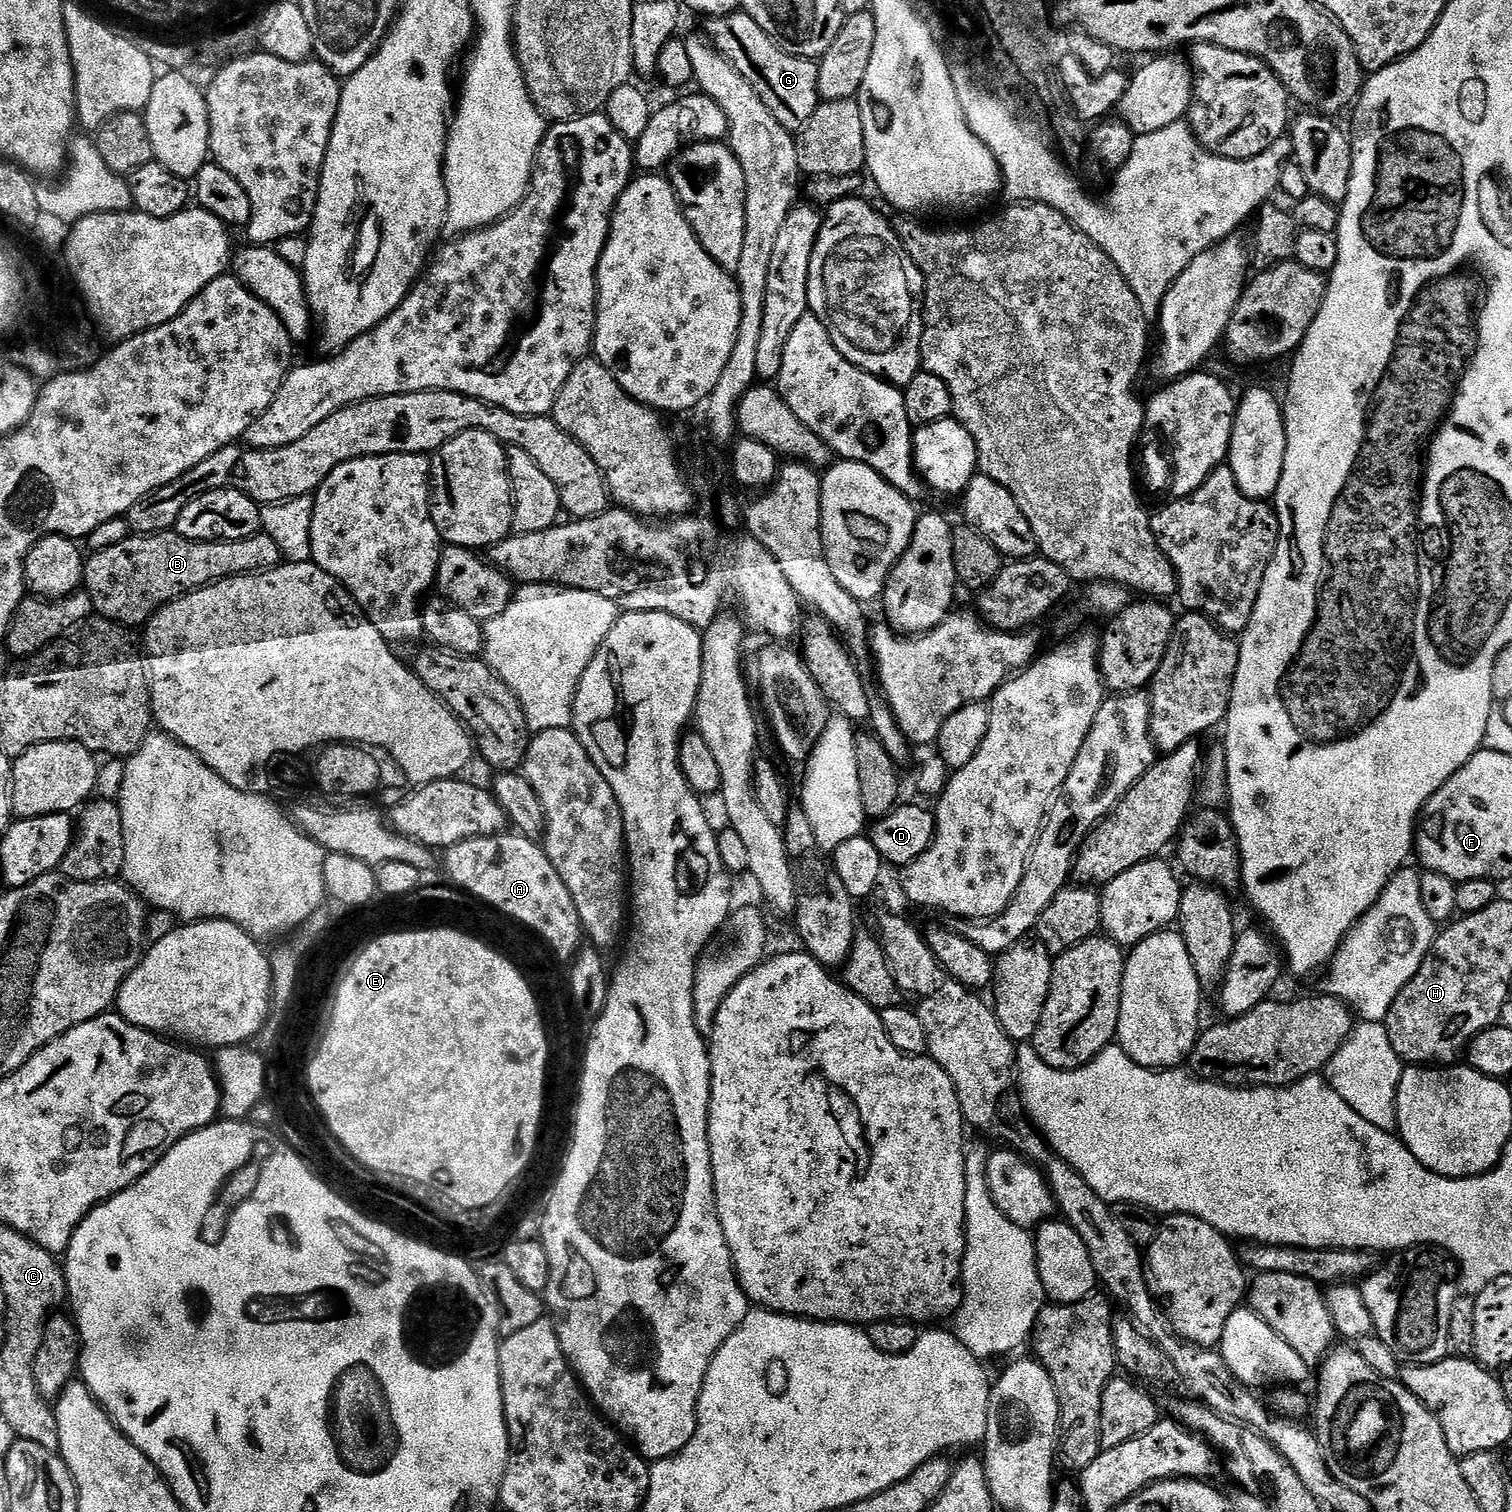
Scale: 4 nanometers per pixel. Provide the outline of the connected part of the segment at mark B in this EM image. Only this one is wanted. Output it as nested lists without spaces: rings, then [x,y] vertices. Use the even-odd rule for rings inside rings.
[[[174,530],[152,532],[149,536],[130,534],[118,546],[110,546],[101,552],[92,552],[84,561],[83,591],[90,594],[92,607],[97,617],[123,624],[129,630],[147,625],[159,608],[172,604],[187,592],[196,592],[207,584],[217,584],[219,580],[228,580],[231,576],[255,576],[258,572],[269,572],[280,567],[282,555],[277,542],[274,542],[263,530],[245,540],[221,542],[202,542],[182,538]]]

